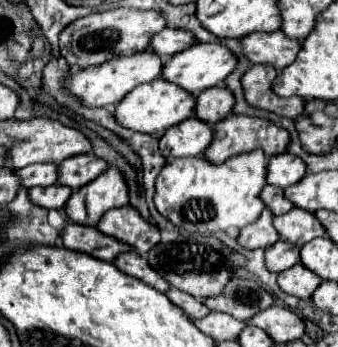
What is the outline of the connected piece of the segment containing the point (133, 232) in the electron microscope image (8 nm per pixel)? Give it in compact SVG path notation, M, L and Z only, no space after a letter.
M120 207L108 211L96 225L104 235L116 237L122 243L132 245L140 255L160 243L158 225L148 223L134 207Z

